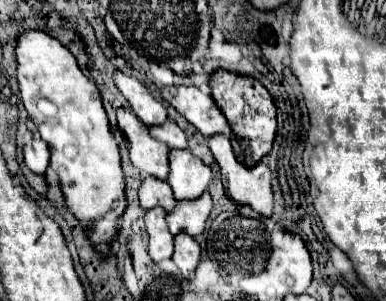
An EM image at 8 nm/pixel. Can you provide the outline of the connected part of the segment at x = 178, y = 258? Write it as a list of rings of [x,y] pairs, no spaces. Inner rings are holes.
[[[187,233],[175,235],[173,261],[179,267],[179,271],[183,273],[183,277],[187,281],[191,281],[195,275],[197,263],[199,263],[199,243],[195,239],[191,239]]]

